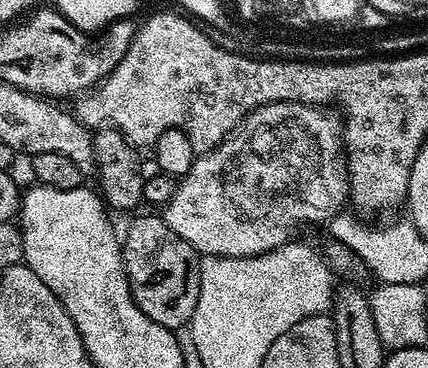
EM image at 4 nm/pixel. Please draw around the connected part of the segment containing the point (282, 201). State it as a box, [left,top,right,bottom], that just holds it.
[161,103,349,257]

